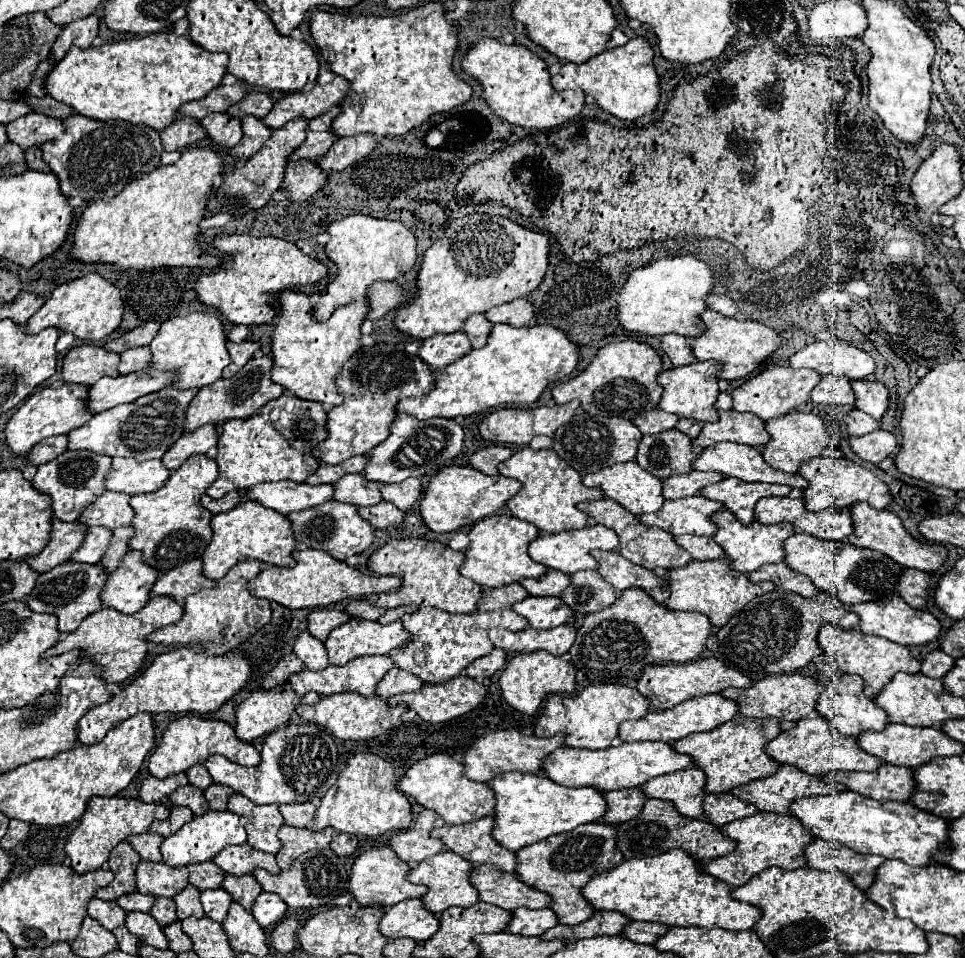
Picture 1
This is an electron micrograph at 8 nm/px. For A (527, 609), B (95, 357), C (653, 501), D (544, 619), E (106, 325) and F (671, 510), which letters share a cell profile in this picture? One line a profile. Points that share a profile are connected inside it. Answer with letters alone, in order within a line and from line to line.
A D
B
C
E
F

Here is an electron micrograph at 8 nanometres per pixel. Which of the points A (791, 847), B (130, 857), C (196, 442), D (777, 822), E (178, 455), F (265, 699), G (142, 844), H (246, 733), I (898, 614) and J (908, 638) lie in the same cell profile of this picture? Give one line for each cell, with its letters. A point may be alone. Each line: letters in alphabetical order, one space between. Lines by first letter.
A D
B
C E
F H
G
I J

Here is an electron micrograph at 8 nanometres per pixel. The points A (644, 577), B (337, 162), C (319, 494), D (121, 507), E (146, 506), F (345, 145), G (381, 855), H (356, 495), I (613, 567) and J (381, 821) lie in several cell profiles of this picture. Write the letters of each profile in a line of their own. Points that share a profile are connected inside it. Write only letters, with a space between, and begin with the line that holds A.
A I
B F
C
D
E
G
H
J

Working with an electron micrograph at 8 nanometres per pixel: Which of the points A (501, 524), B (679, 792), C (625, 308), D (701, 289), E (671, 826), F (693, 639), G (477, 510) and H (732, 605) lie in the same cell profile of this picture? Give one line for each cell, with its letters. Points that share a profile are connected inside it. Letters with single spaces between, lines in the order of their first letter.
A
B
C D
E
F
G
H

